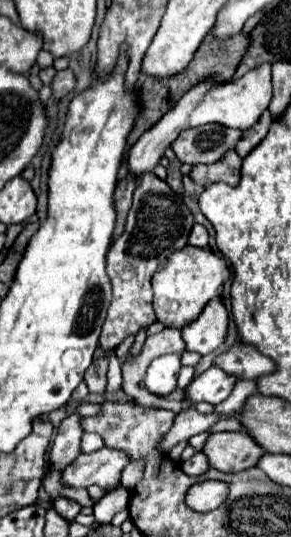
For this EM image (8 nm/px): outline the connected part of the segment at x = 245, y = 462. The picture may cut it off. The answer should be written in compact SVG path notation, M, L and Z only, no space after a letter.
M231 431L211 433L203 453L207 455L211 467L223 473L239 473L255 467L265 451L245 431Z

